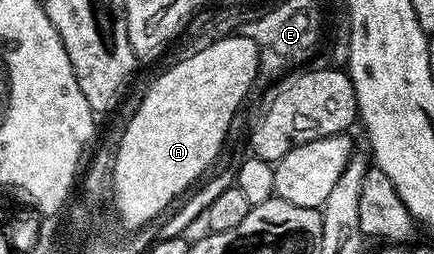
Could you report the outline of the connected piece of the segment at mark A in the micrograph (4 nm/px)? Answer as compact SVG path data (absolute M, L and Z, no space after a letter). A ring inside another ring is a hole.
M231 36L221 38L213 42L204 52L196 52L196 56L188 56L180 60L175 66L166 66L163 74L151 81L150 87L146 90L144 100L140 108L136 108L136 116L132 116L125 123L122 131L122 139L116 152L116 164L114 165L114 192L112 195L112 210L118 213L118 218L126 226L142 226L145 222L150 222L177 194L182 194L210 165L214 162L214 157L222 150L222 145L226 142L226 133L230 130L230 125L234 122L234 113L242 106L242 101L246 98L246 93L254 86L254 81L259 81L260 71L258 68L258 45L250 38L241 36Z

